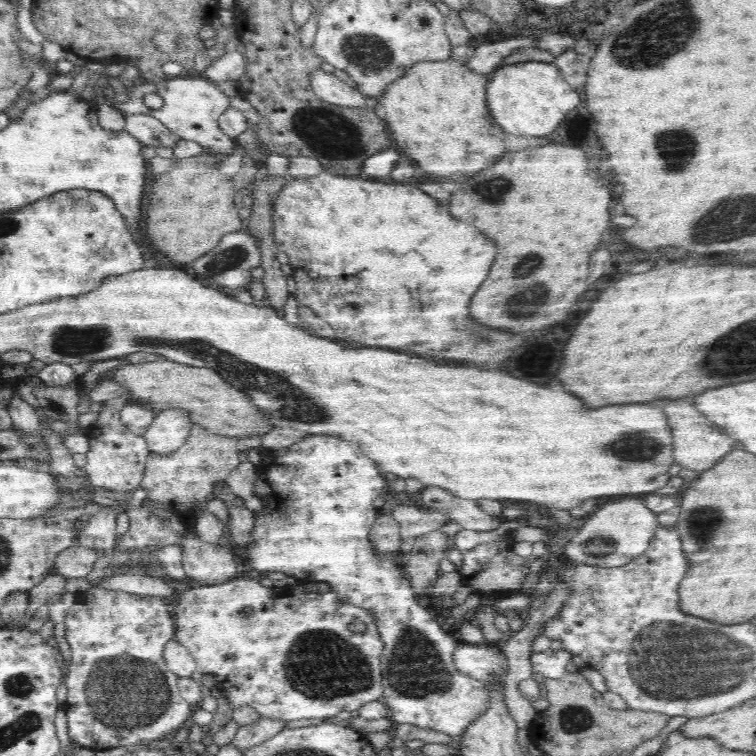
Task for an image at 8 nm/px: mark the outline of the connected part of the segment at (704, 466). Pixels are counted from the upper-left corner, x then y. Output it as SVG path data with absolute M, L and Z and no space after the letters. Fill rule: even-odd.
M668 400L664 402L664 415L668 417L668 426L672 432L672 442L674 445L674 462L686 469L704 472L710 470L725 454L736 448L736 440L726 436L720 427L712 424L706 419L706 415L696 410L694 404L688 400Z

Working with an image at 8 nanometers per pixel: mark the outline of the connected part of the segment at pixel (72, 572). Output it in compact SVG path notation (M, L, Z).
M74 544L59 552L54 558L54 573L67 578L84 578L93 570L94 562L98 560L97 549Z

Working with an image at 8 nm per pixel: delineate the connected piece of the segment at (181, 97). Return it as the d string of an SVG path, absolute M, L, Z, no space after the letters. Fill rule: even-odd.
M181 74L177 77L169 77L167 81L150 83L138 81L136 86L130 88L126 102L113 100L108 102L112 107L118 109L122 115L146 114L164 123L172 132L178 134L184 140L194 140L198 142L205 152L225 156L238 146L234 143L234 138L224 134L218 124L219 116L230 107L230 97L226 96L216 83L209 81L202 75L185 77ZM146 94L158 94L164 104L160 109L150 109L143 103Z

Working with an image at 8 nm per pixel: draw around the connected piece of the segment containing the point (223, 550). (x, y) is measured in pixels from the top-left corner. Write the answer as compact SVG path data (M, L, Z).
M196 534L182 537L182 574L200 582L214 585L235 579L240 560L227 547L208 544Z

